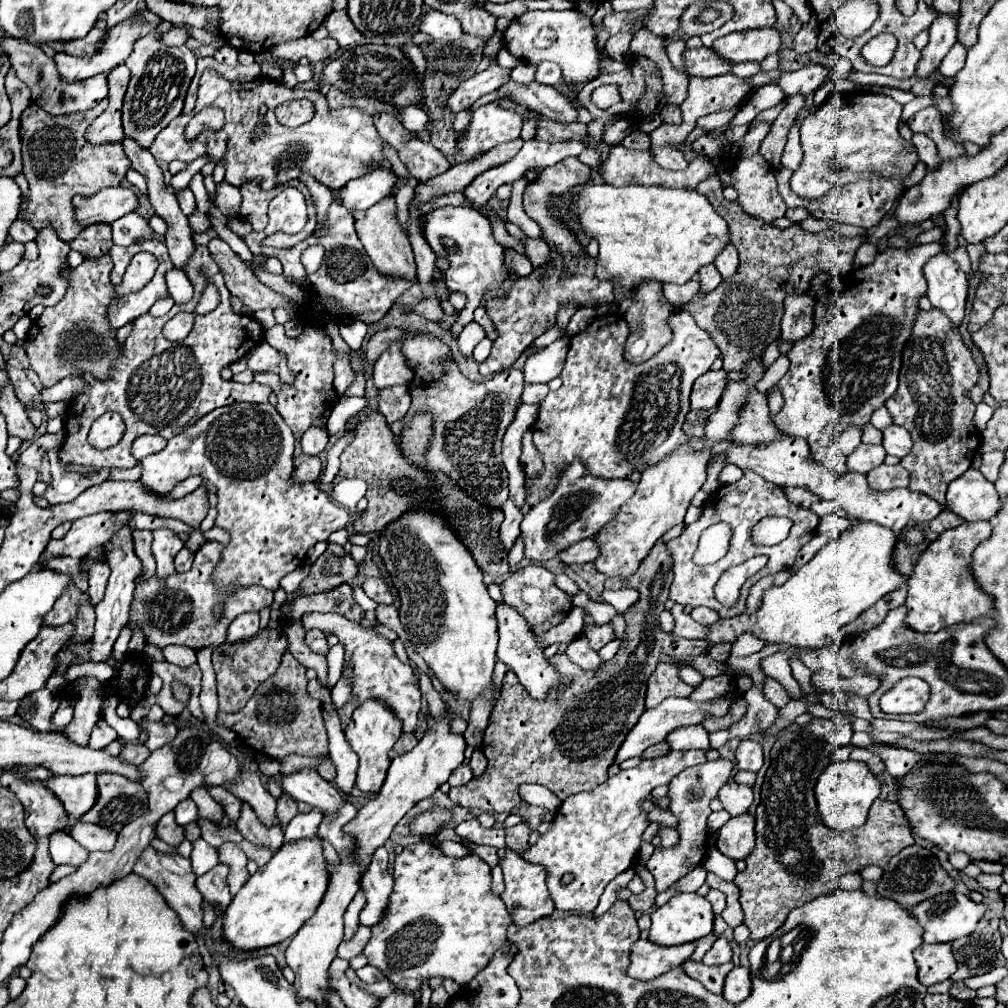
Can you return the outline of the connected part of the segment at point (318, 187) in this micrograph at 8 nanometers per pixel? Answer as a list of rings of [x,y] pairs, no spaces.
[[[302,175],[300,181],[310,189],[310,195],[312,195],[312,201],[314,201],[314,207],[316,207],[316,215],[318,215],[318,223],[322,223],[326,217],[328,217],[328,209],[332,205],[332,193],[326,185],[318,183],[312,175]]]

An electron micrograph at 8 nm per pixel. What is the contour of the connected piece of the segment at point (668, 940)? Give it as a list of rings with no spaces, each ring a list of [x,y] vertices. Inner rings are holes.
[[[678,893],[652,913],[650,939],[658,945],[680,945],[712,933],[714,913],[706,897]]]

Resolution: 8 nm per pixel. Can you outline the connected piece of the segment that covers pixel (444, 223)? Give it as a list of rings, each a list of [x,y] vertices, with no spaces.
[[[440,207],[422,217],[422,235],[432,247],[432,251],[438,257],[446,257],[450,267],[444,273],[446,287],[450,291],[460,291],[468,297],[465,308],[459,313],[457,321],[450,331],[454,339],[458,338],[464,325],[473,321],[473,313],[480,305],[480,299],[484,297],[484,291],[488,291],[492,285],[506,279],[508,271],[504,269],[504,247],[496,243],[492,237],[490,221],[472,207]]]

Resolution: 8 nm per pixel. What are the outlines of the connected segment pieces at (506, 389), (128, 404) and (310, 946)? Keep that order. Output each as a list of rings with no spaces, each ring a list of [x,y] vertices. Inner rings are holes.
[[[390,327],[374,333],[364,349],[364,363],[374,367],[382,351],[386,351],[392,343],[400,341],[400,351],[406,359],[406,365],[414,373],[412,381],[408,383],[412,407],[402,421],[390,425],[390,431],[394,435],[400,435],[406,423],[410,423],[412,417],[418,413],[418,409],[426,407],[434,421],[434,433],[424,453],[428,469],[448,473],[462,489],[466,489],[482,505],[500,507],[508,497],[508,473],[502,465],[500,443],[506,433],[506,427],[514,421],[516,409],[520,405],[524,373],[520,369],[504,369],[496,373],[492,379],[472,383],[460,373],[460,367],[456,365],[448,345],[442,343],[436,335],[426,331],[418,331],[412,337],[408,335],[408,329]],[[488,395],[492,395],[492,409],[502,409],[500,413],[507,414],[501,414],[501,417],[488,417]]]
[[[198,247],[192,255],[192,261],[188,261],[183,270],[192,285],[194,285],[194,297],[186,305],[174,305],[168,315],[164,317],[138,317],[134,321],[134,329],[128,335],[124,343],[124,353],[120,361],[116,361],[116,369],[112,371],[112,379],[108,383],[96,381],[92,375],[84,375],[84,379],[92,385],[90,393],[84,397],[76,397],[72,403],[68,403],[68,415],[66,415],[66,429],[68,437],[62,445],[60,459],[62,463],[80,463],[80,465],[94,465],[96,469],[102,467],[122,467],[130,469],[136,465],[134,457],[130,455],[130,445],[136,437],[152,433],[162,435],[164,439],[172,439],[174,435],[182,433],[188,425],[198,421],[200,415],[206,415],[208,411],[224,405],[232,405],[238,401],[248,403],[266,403],[272,395],[270,385],[250,383],[242,385],[236,381],[224,381],[220,377],[220,369],[226,365],[232,365],[238,357],[244,357],[254,345],[262,341],[262,327],[254,317],[248,315],[236,315],[230,309],[230,291],[224,285],[224,277],[210,257],[206,247]],[[206,285],[214,285],[220,291],[220,305],[204,315],[196,313],[196,305],[202,297],[202,291]],[[180,311],[194,313],[194,329],[182,343],[172,343],[162,335],[162,325],[174,317]],[[106,411],[116,411],[122,415],[126,423],[126,433],[122,441],[106,451],[98,451],[88,445],[88,429],[90,425],[104,415]]]
[[[340,857],[342,865],[340,867],[328,867],[330,869],[330,885],[326,895],[322,897],[320,907],[316,909],[316,913],[310,917],[310,921],[294,935],[292,943],[286,949],[286,961],[288,967],[296,973],[296,993],[300,999],[316,999],[320,1001],[320,1005],[326,1005],[324,997],[322,997],[322,989],[328,989],[328,965],[332,963],[332,959],[336,957],[336,949],[344,937],[344,921],[342,915],[348,907],[348,903],[352,901],[352,897],[358,893],[358,881],[356,877],[360,875],[360,869],[356,869],[356,865],[352,865],[352,861],[344,861],[344,857]]]

